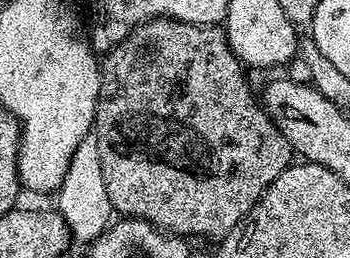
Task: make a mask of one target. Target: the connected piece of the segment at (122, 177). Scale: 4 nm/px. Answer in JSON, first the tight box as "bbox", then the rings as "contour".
{"bbox":[92,17,295,239],"contour":[[[155,17],[135,26],[124,41],[120,41],[113,49],[104,54],[100,62],[101,90],[97,100],[97,110],[93,120],[92,136],[96,138],[99,153],[99,163],[102,165],[103,183],[110,197],[112,208],[122,218],[146,221],[186,239],[193,237],[214,237],[220,239],[230,233],[239,222],[255,207],[255,203],[267,191],[271,183],[279,177],[283,170],[294,160],[295,154],[289,148],[287,139],[271,123],[261,107],[261,102],[255,96],[255,89],[249,86],[245,78],[246,66],[242,65],[233,53],[229,41],[225,38],[225,30],[221,27],[206,27],[192,25],[182,21],[173,21],[170,17]]]}

